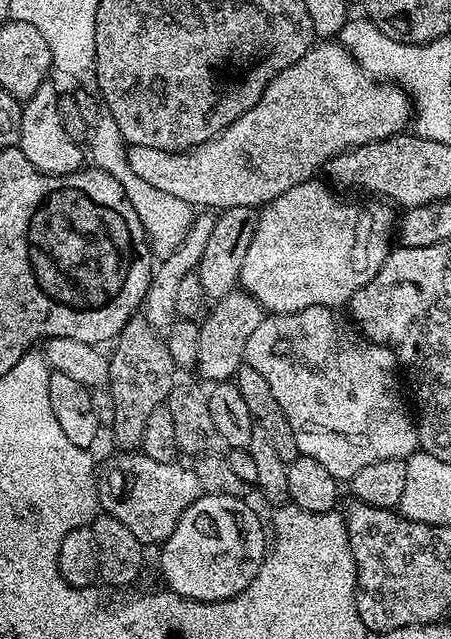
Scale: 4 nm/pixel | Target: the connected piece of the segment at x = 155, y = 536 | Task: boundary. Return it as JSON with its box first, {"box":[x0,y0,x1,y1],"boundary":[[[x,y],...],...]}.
{"box":[97,450,204,546],"boundary":[[[123,450],[118,453],[107,465],[100,467],[97,472],[99,486],[99,507],[104,513],[117,522],[125,522],[125,527],[133,533],[145,546],[162,545],[173,534],[177,522],[181,522],[181,514],[193,506],[199,497],[204,495],[201,482],[197,478],[194,467],[182,468],[179,462],[166,464],[165,462],[153,462],[153,458],[144,456],[135,450]]]}

